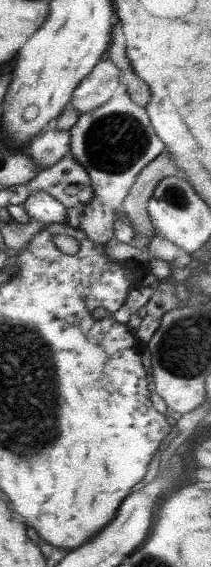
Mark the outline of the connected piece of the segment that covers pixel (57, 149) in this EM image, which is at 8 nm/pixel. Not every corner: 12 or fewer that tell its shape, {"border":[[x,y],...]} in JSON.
{"border":[[46,128],[28,144],[41,168],[69,156],[68,130]]}

